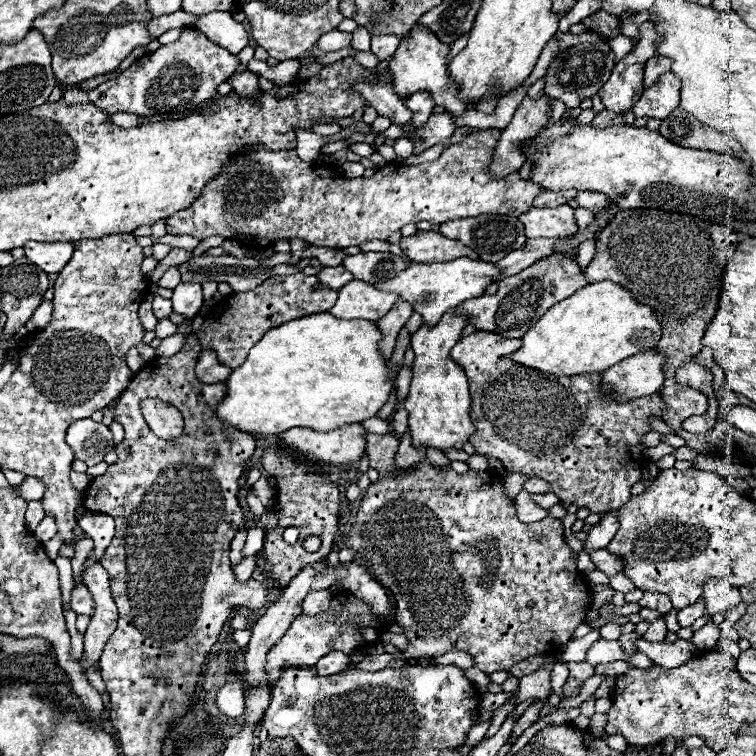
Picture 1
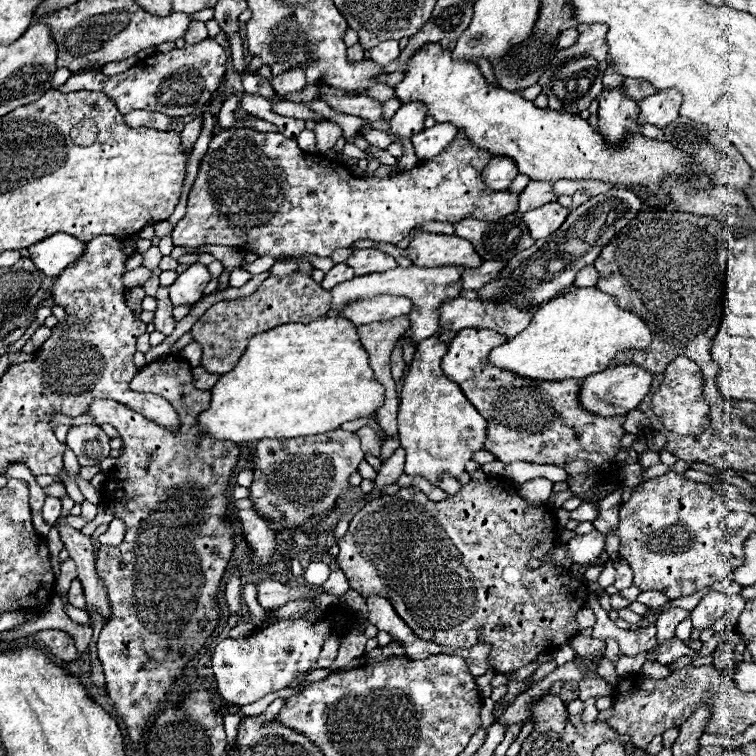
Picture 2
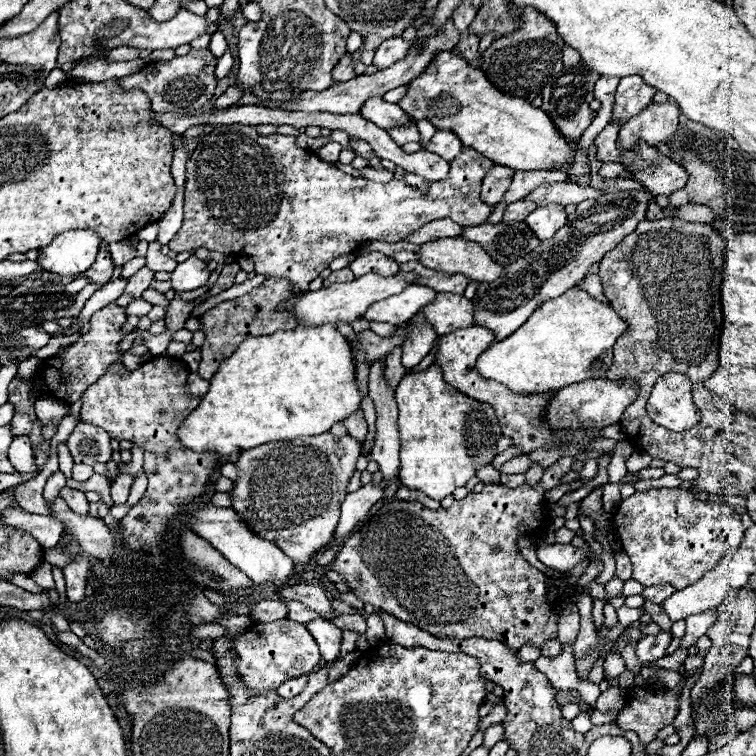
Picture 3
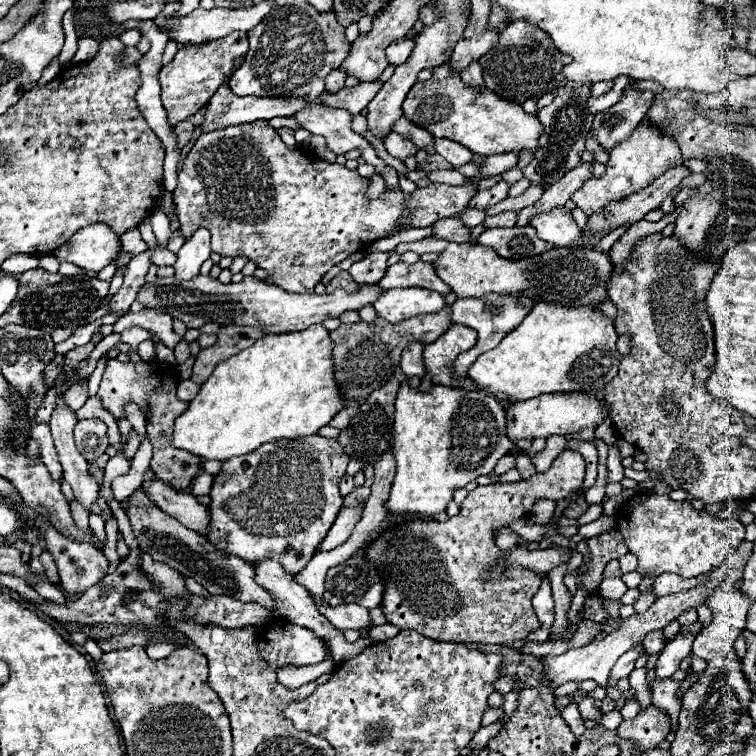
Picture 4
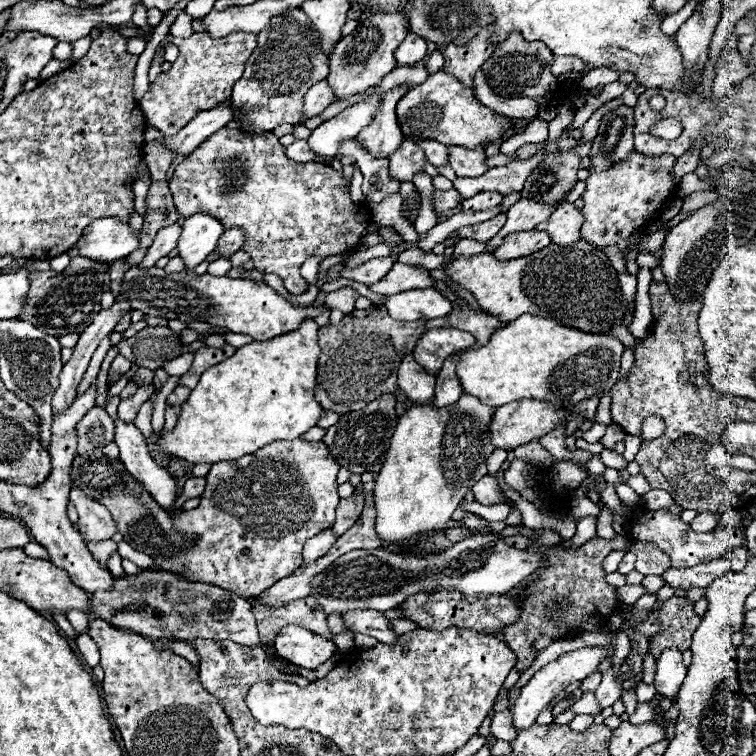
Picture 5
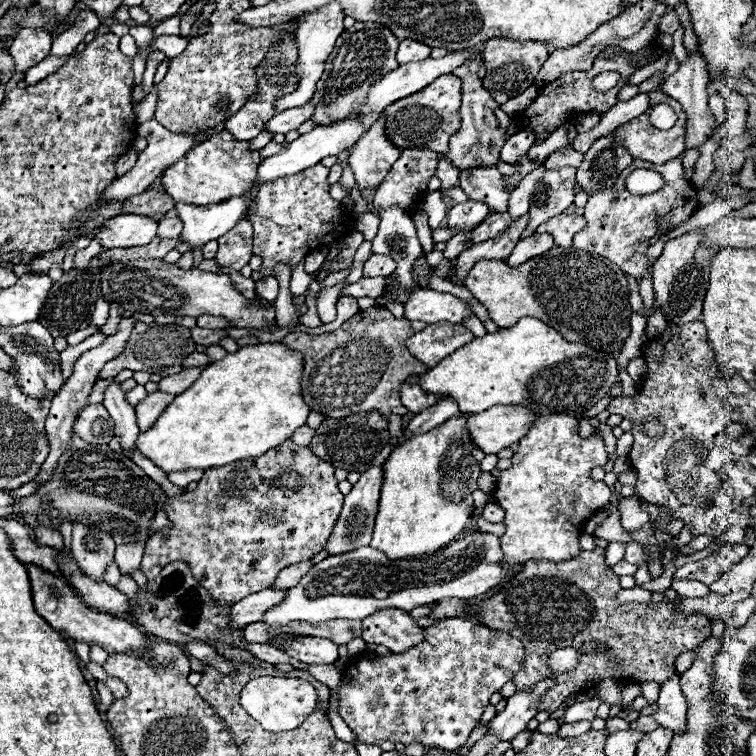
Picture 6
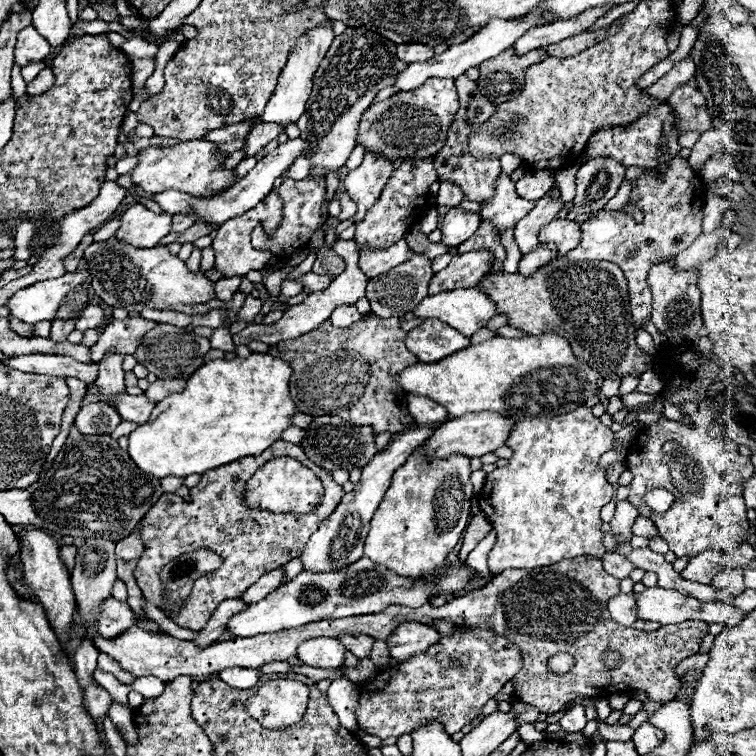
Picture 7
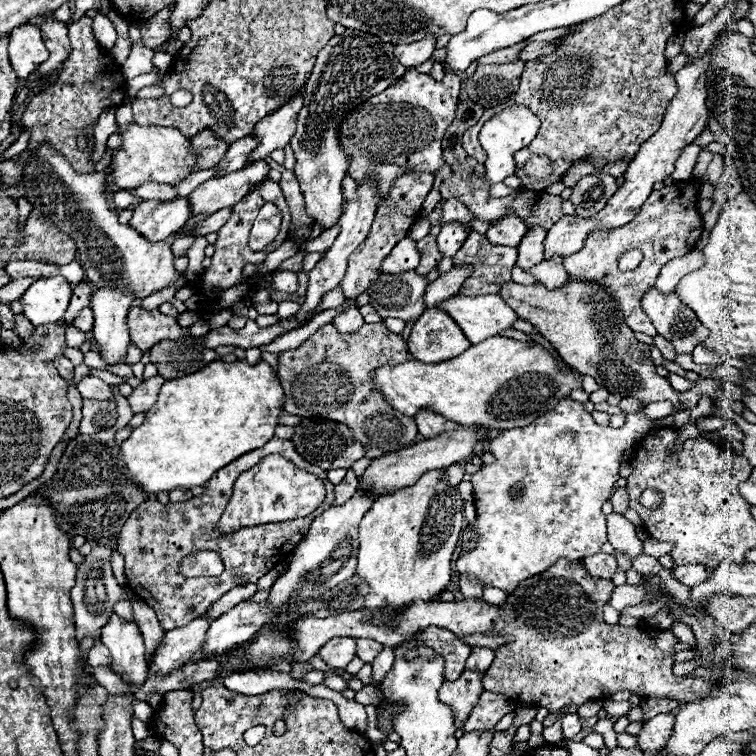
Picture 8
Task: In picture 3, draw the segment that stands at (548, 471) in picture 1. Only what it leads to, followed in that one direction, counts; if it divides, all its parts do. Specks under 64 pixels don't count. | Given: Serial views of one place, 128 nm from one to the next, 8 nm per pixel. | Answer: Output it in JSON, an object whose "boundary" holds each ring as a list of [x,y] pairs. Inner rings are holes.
{"boundary":[[[470,326],[470,328],[460,328],[452,334],[446,334],[440,338],[438,342],[438,350],[436,350],[436,364],[442,368],[442,374],[444,374],[444,382],[464,394],[468,394],[470,398],[476,398],[480,402],[488,402],[492,404],[492,408],[496,410],[496,416],[498,416],[498,422],[502,426],[502,434],[504,436],[512,436],[514,444],[524,452],[524,454],[530,454],[532,450],[538,450],[550,442],[576,442],[576,444],[584,444],[584,442],[590,442],[594,440],[594,432],[596,430],[582,430],[582,432],[558,432],[558,438],[556,438],[556,432],[552,432],[550,428],[544,426],[544,418],[542,418],[542,412],[544,412],[544,406],[548,406],[548,398],[550,394],[534,394],[534,396],[522,396],[522,394],[516,394],[508,388],[504,388],[504,384],[498,384],[494,380],[484,380],[474,364],[478,360],[478,356],[492,344],[492,332],[488,328],[482,328],[482,326]]]}

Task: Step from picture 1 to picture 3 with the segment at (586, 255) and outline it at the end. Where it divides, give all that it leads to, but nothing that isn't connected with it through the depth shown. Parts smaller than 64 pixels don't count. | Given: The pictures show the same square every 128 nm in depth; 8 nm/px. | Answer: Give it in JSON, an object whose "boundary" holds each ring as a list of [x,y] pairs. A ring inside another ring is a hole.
{"boundary":[[[590,272],[586,278],[584,278],[584,282],[582,282],[582,286],[580,286],[582,290],[588,290],[590,292],[590,296],[594,296],[594,298],[598,298],[600,302],[604,302],[604,304],[610,304],[608,300],[606,300],[606,296],[602,294],[602,286],[600,286],[600,276],[596,274],[596,272]]]}

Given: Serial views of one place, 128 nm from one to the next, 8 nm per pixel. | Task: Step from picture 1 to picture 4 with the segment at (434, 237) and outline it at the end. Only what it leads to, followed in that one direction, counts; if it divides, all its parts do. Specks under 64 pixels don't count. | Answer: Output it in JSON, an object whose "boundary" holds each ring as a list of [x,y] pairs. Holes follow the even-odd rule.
{"boundary":[[[450,242],[442,256],[434,262],[438,276],[456,292],[458,298],[482,298],[484,294],[526,296],[530,300],[564,304],[564,306],[592,306],[598,308],[608,300],[608,282],[612,278],[612,262],[608,254],[592,248],[552,248],[536,258],[520,262],[502,260],[492,248],[480,244]]]}

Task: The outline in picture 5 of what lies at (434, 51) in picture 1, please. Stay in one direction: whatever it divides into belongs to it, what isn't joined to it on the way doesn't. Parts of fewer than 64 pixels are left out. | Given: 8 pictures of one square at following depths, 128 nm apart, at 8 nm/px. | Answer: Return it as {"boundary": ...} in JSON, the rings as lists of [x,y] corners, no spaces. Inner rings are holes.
{"boundary":[[[442,70],[432,74],[418,88],[410,90],[398,102],[396,116],[404,138],[436,140],[444,146],[464,146],[464,148],[476,148],[480,144],[488,146],[496,142],[510,128],[510,120],[512,120],[480,104],[472,96],[470,88],[466,88],[460,80],[456,80],[452,74],[446,74]]]}

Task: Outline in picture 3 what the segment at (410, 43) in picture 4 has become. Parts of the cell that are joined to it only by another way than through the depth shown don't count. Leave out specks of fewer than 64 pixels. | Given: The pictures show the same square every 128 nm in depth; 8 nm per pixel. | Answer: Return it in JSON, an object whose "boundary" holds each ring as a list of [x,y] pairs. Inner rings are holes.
{"boundary":[[[400,36],[396,38],[388,38],[384,40],[378,48],[376,48],[376,54],[374,54],[374,64],[378,68],[388,68],[392,66],[394,62],[402,60],[410,50],[410,42],[404,42]]]}

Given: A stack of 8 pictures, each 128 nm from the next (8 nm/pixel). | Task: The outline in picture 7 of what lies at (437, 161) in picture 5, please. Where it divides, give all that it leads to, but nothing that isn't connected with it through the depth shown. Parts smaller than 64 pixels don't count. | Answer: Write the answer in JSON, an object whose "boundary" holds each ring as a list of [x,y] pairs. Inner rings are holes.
{"boundary":[[[440,180],[440,192],[436,196],[438,206],[448,206],[448,208],[460,208],[464,194],[456,184],[450,184],[446,180]]]}

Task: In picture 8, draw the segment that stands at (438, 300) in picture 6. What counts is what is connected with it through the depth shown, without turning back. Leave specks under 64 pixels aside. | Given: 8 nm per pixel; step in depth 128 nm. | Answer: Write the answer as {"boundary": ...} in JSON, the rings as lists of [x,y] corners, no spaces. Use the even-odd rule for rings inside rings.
{"boundary":[[[498,294],[452,296],[450,300],[440,302],[438,308],[456,320],[472,344],[496,336],[520,320],[520,316],[508,308]]]}

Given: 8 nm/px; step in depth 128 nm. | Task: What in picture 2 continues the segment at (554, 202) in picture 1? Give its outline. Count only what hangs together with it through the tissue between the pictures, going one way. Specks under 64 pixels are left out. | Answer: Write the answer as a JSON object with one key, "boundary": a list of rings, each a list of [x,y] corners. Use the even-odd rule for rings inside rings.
{"boundary":[[[530,180],[526,190],[518,196],[518,210],[514,214],[524,214],[528,210],[534,210],[534,208],[540,208],[548,202],[554,202],[556,200],[556,194],[552,192],[552,186],[548,182],[534,182]]]}

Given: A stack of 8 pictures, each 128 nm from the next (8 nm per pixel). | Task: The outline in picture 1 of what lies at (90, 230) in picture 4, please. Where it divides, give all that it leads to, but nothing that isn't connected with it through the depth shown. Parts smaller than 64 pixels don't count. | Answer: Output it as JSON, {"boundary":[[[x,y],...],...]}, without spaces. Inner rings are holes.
{"boundary":[[[28,242],[24,246],[26,258],[40,266],[46,274],[58,274],[72,258],[72,242]]]}

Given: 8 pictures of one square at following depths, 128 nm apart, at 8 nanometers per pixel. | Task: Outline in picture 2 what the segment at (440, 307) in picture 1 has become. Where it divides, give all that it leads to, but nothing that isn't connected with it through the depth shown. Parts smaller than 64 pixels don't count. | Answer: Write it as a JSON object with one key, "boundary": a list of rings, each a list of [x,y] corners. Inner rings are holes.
{"boundary":[[[408,266],[408,268],[394,268],[388,272],[372,272],[366,276],[356,276],[352,280],[346,280],[342,284],[336,284],[330,294],[332,294],[332,304],[328,310],[328,316],[338,318],[340,308],[348,306],[352,300],[364,300],[368,296],[380,296],[380,294],[394,294],[394,296],[408,296],[412,298],[413,307],[410,311],[410,332],[412,332],[412,344],[418,346],[420,340],[426,340],[434,336],[440,326],[438,326],[438,306],[450,298],[460,296],[460,272],[462,266],[436,266],[436,268],[420,268],[420,266]]]}

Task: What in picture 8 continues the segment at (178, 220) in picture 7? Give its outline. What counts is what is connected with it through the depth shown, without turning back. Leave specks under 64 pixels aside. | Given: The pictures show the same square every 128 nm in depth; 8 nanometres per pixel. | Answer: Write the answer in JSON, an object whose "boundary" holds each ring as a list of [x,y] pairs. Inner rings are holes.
{"boundary":[[[258,160],[256,164],[230,172],[222,178],[206,180],[188,196],[192,204],[192,214],[216,212],[238,204],[256,184],[268,178],[268,172],[270,172],[270,166],[264,160]]]}

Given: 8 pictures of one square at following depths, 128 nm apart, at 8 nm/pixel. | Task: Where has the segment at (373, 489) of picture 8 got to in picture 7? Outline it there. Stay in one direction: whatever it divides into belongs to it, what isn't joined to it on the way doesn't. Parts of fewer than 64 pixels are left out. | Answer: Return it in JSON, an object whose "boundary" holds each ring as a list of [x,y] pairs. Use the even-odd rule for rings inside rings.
{"boundary":[[[478,412],[478,414],[468,414],[462,418],[452,418],[434,430],[434,434],[422,444],[422,450],[426,458],[444,458],[444,460],[452,454],[470,456],[470,458],[482,456],[504,446],[512,426],[514,426],[514,420],[506,420],[504,416],[496,412]]]}

